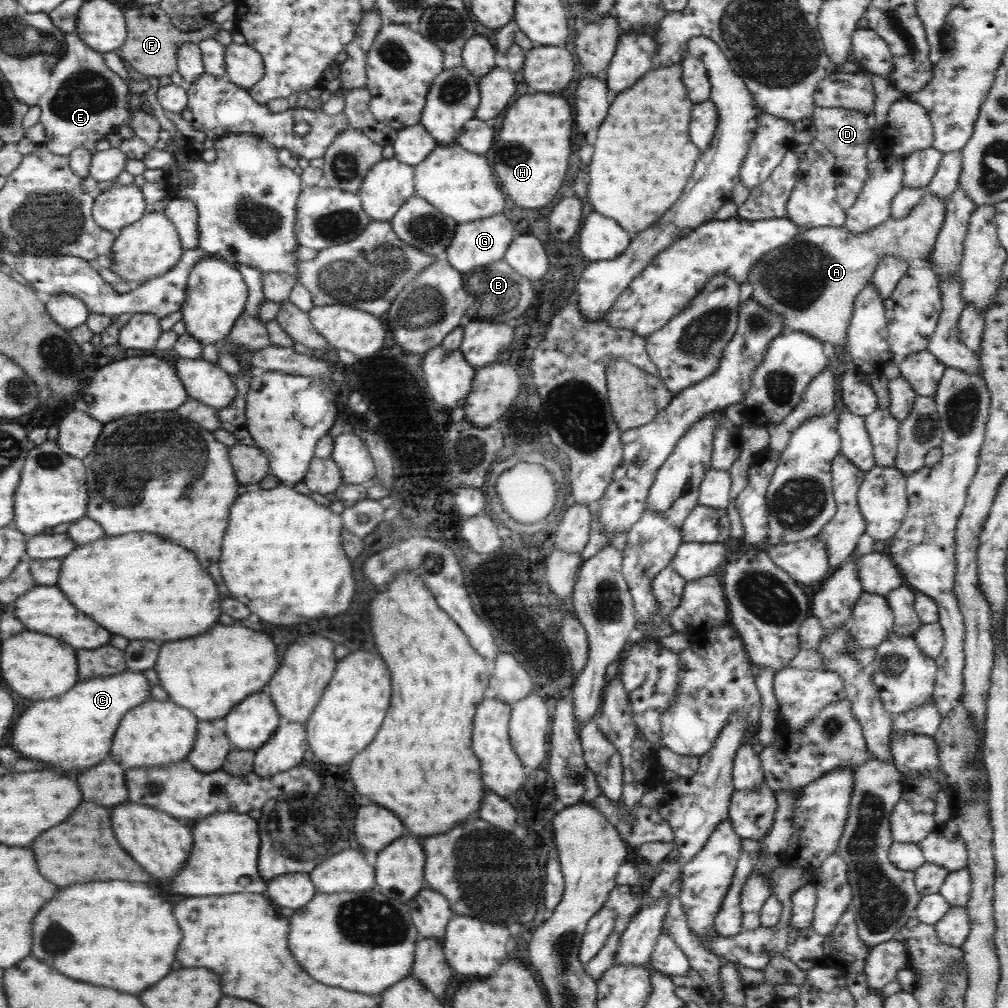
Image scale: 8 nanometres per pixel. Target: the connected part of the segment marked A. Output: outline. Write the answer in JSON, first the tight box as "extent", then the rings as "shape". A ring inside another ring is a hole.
{"extent":[745,190,946,358],"shape":[[[930,190],[924,195],[910,214],[902,220],[888,218],[872,230],[866,230],[860,236],[852,236],[844,226],[821,226],[801,229],[798,235],[781,247],[765,252],[749,269],[745,282],[754,289],[751,298],[765,310],[779,315],[784,331],[799,331],[816,338],[820,343],[831,344],[845,358],[847,352],[847,333],[853,316],[856,296],[862,292],[873,278],[875,267],[882,255],[896,255],[910,262],[914,258],[929,258],[933,252],[936,237],[944,222],[946,203]]]}

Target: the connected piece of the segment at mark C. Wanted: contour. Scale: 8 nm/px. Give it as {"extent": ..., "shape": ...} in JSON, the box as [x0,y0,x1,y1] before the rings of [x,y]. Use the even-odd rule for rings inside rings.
{"extent":[12,672,150,770],"shape":[[[121,672],[104,678],[78,682],[76,690],[52,700],[34,702],[16,722],[12,744],[28,758],[62,766],[62,770],[94,766],[110,752],[120,720],[138,704],[150,700],[150,682],[142,672]]]}

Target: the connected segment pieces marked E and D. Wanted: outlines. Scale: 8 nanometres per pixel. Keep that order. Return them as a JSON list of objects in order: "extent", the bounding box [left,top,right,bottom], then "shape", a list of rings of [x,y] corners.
[{"extent":[40,33,159,156],"shape":[[[65,33],[64,40],[68,54],[61,57],[50,74],[48,89],[40,100],[40,120],[45,128],[44,145],[50,152],[60,156],[70,156],[76,148],[96,151],[96,144],[108,134],[118,134],[120,126],[130,126],[138,138],[154,148],[158,140],[159,123],[150,110],[140,107],[130,110],[129,81],[122,79],[108,68],[104,57],[86,45],[77,33]]]},{"extent":[811,107,873,210],"shape":[[[815,107],[811,120],[816,126],[816,139],[822,141],[824,147],[830,149],[836,157],[834,166],[837,172],[836,201],[846,210],[856,202],[867,178],[869,160],[866,158],[866,152],[873,138],[872,129],[868,126],[864,114],[839,107],[834,109]]]}]

